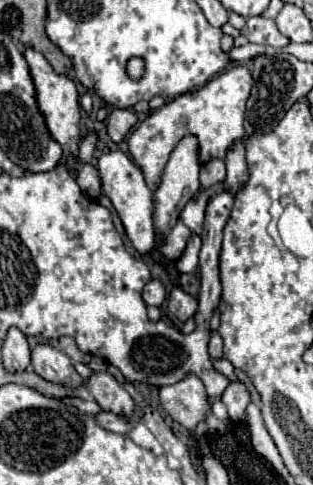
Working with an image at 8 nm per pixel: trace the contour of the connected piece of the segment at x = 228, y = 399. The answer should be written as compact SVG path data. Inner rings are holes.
M231 382L227 386L227 390L223 392L223 404L227 406L229 410L229 418L233 422L241 422L241 424L247 424L247 404L251 402L251 396L245 388L243 382Z

